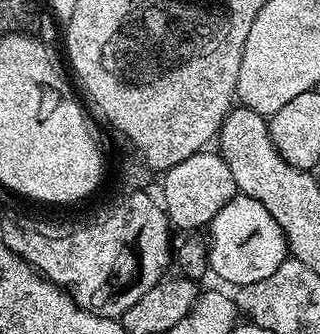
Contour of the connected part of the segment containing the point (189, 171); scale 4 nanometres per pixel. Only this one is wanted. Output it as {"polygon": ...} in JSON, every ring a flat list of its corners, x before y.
{"polygon":[[210,153,193,154,188,156,188,160,180,160,180,164,165,171,161,201,171,227,178,229,179,226,182,232,198,232,209,227,210,221,220,212,220,208,224,208,224,204,228,204,228,200,232,200,236,193,232,168,228,168,221,153]]}

